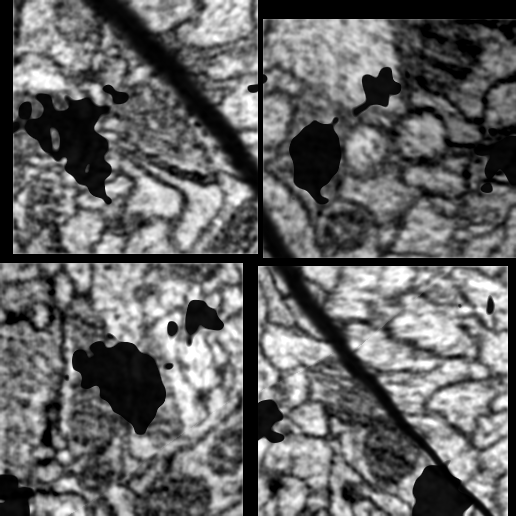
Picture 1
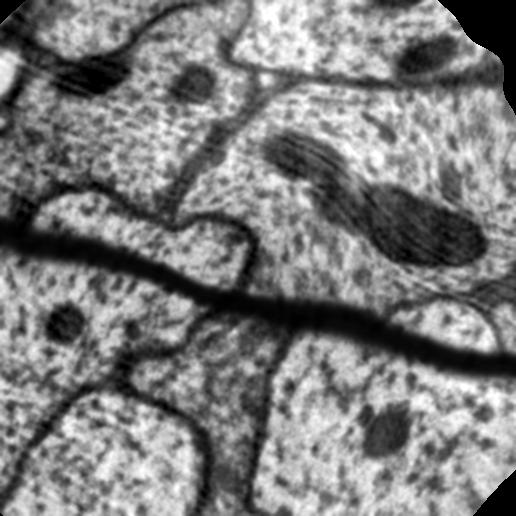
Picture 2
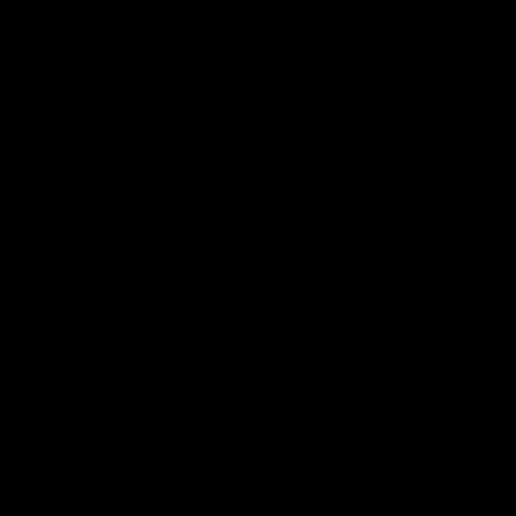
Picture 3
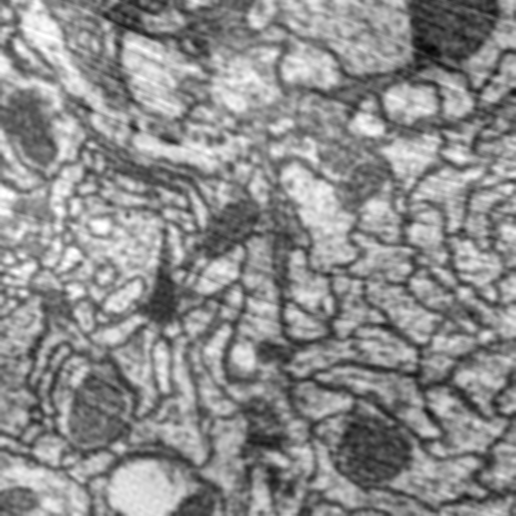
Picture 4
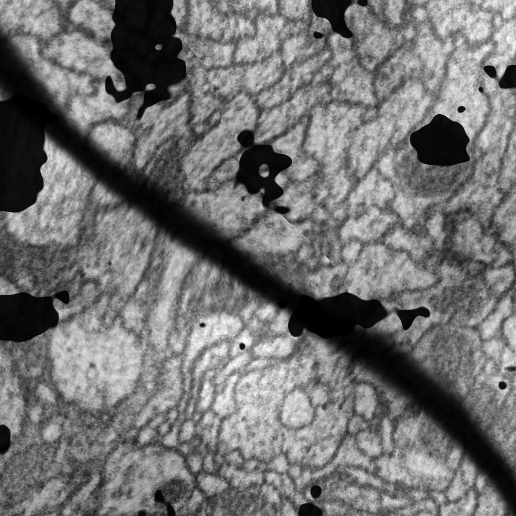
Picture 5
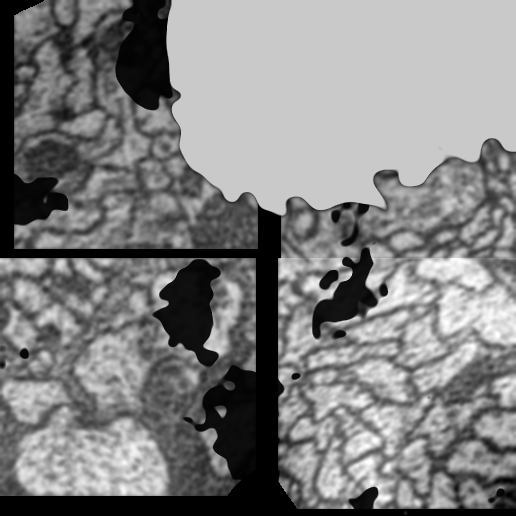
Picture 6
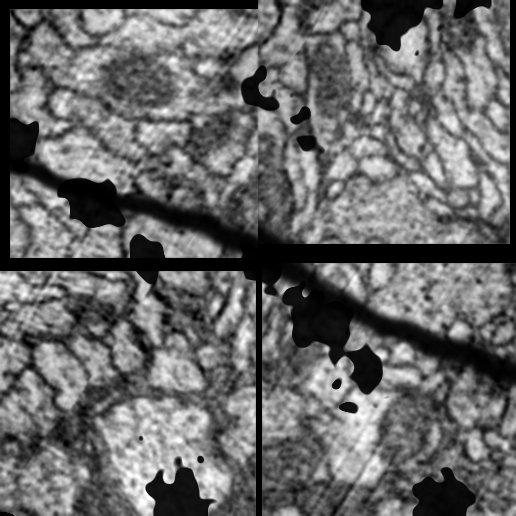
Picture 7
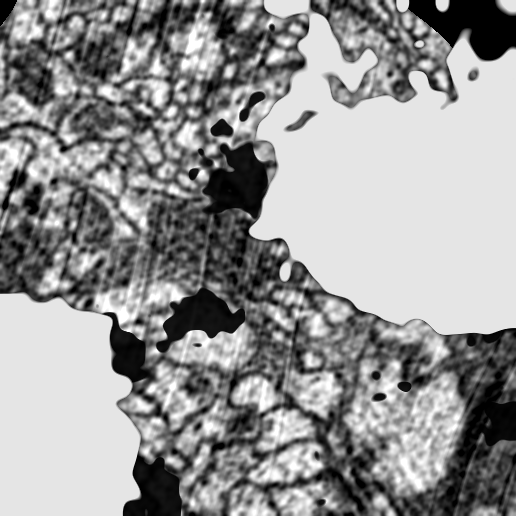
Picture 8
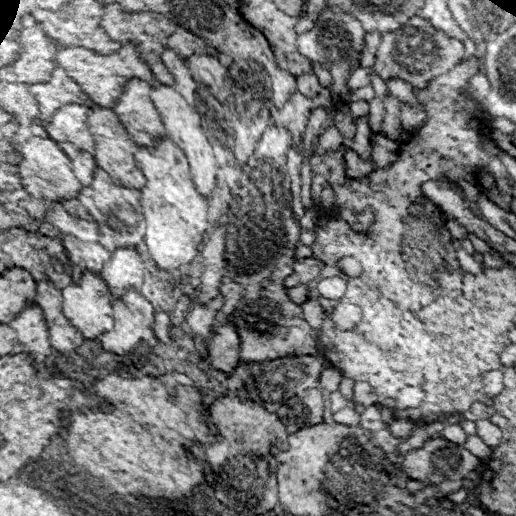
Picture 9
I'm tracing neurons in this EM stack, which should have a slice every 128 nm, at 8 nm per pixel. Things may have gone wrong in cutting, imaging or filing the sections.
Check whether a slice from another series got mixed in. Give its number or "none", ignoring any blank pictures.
2

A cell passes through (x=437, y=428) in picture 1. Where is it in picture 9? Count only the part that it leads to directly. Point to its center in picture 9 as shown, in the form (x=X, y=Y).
(x=70, y=25)

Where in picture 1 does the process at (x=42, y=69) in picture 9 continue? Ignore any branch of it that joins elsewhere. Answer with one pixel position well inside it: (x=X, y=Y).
(x=464, y=402)

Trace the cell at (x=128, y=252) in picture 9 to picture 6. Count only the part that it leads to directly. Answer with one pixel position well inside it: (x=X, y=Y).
(x=512, y=390)

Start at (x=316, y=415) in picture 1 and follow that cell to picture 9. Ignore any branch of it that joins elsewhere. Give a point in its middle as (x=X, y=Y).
(x=184, y=42)

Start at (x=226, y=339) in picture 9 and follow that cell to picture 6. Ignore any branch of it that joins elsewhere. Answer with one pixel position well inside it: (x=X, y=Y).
(x=84, y=298)

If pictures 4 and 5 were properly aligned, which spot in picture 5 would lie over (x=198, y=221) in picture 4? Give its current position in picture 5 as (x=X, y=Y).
(x=245, y=330)

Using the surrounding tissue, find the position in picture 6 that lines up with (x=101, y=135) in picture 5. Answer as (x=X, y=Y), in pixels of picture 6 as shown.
(x=497, y=452)

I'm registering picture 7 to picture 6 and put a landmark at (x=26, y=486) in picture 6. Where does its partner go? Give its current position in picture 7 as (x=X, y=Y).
(x=102, y=428)

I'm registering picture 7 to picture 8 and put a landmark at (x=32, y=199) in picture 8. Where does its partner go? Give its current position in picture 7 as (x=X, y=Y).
(x=209, y=77)

